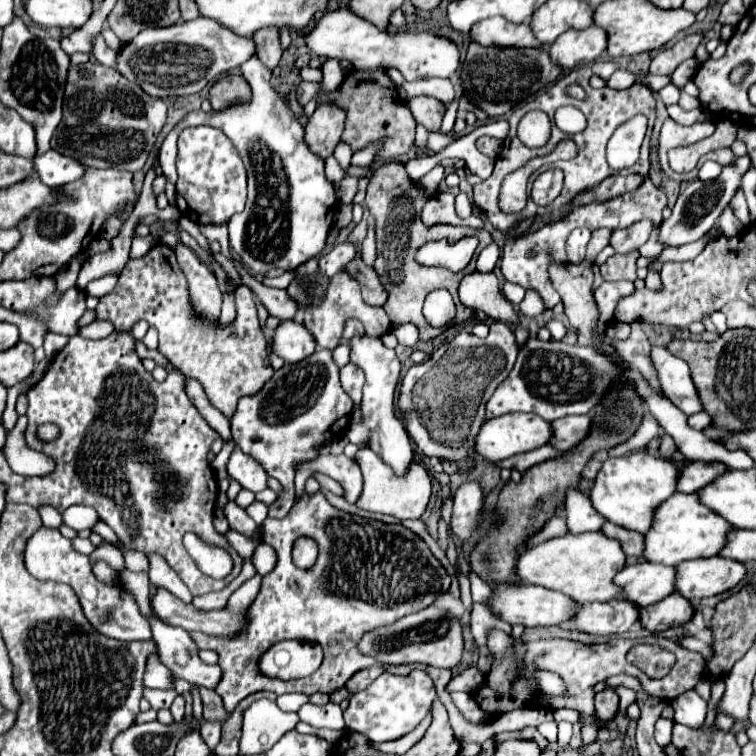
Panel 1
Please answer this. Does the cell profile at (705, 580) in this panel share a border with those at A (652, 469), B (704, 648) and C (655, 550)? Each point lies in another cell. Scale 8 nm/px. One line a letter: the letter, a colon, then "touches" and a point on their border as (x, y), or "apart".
A: apart
B: apart
C: touches (698, 558)

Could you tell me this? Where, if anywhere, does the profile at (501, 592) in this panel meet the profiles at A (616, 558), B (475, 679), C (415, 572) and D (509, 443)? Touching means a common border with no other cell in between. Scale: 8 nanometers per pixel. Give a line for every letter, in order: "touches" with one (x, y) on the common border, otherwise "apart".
A: touches (553, 590)
B: apart
C: apart
D: apart

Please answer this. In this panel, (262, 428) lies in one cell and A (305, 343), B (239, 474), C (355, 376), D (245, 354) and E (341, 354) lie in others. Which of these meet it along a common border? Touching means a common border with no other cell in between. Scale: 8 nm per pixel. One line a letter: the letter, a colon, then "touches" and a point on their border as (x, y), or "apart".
A: touches (302, 358)
B: touches (253, 458)
C: touches (343, 388)
D: touches (251, 395)
E: touches (333, 360)

